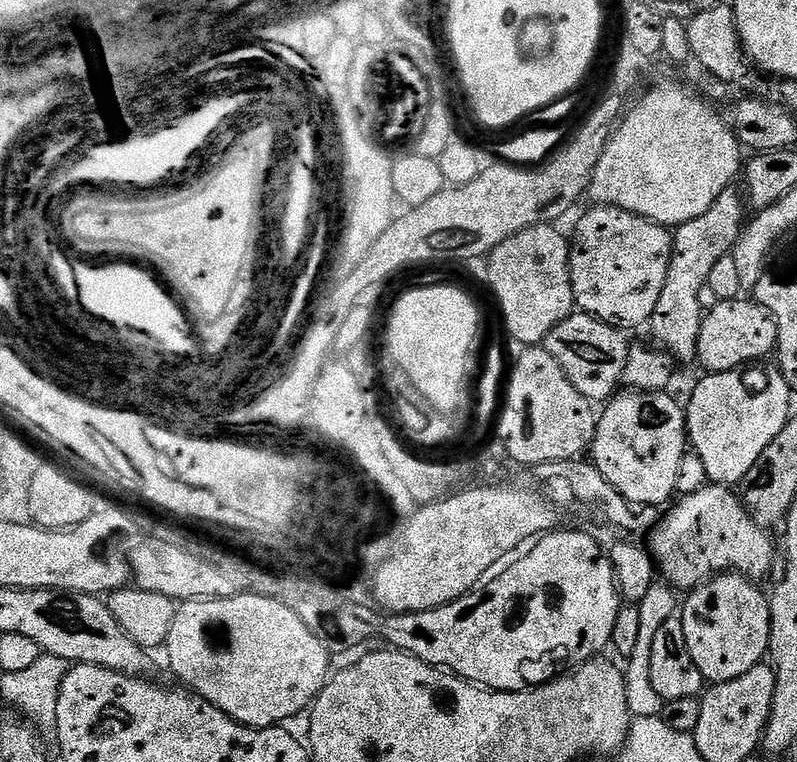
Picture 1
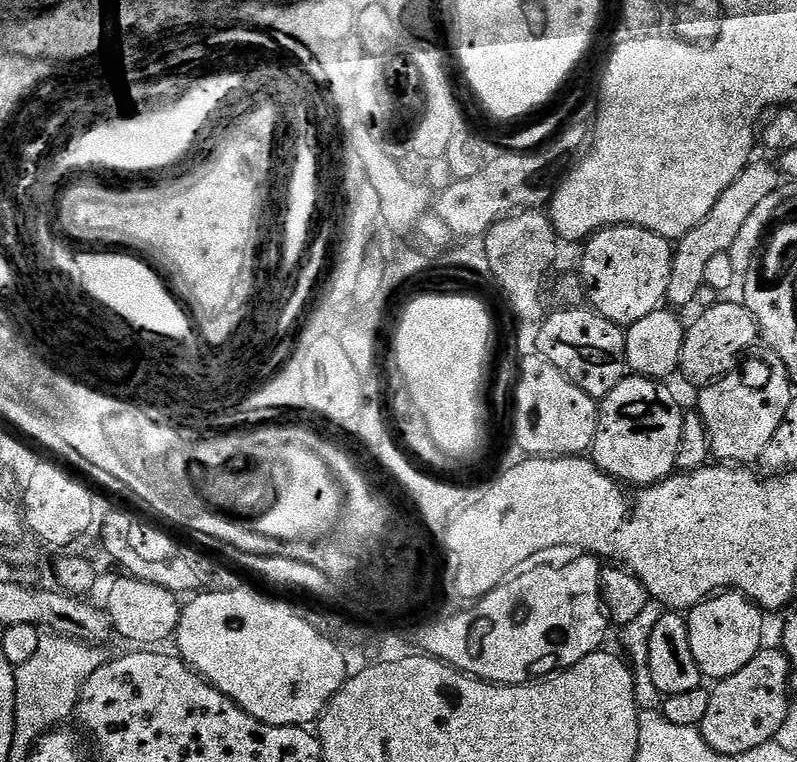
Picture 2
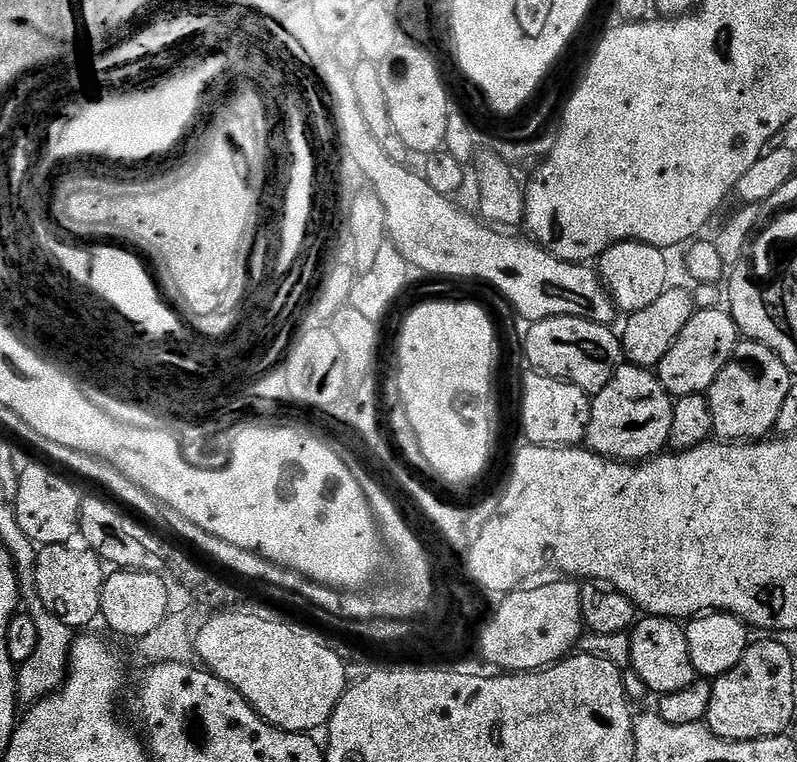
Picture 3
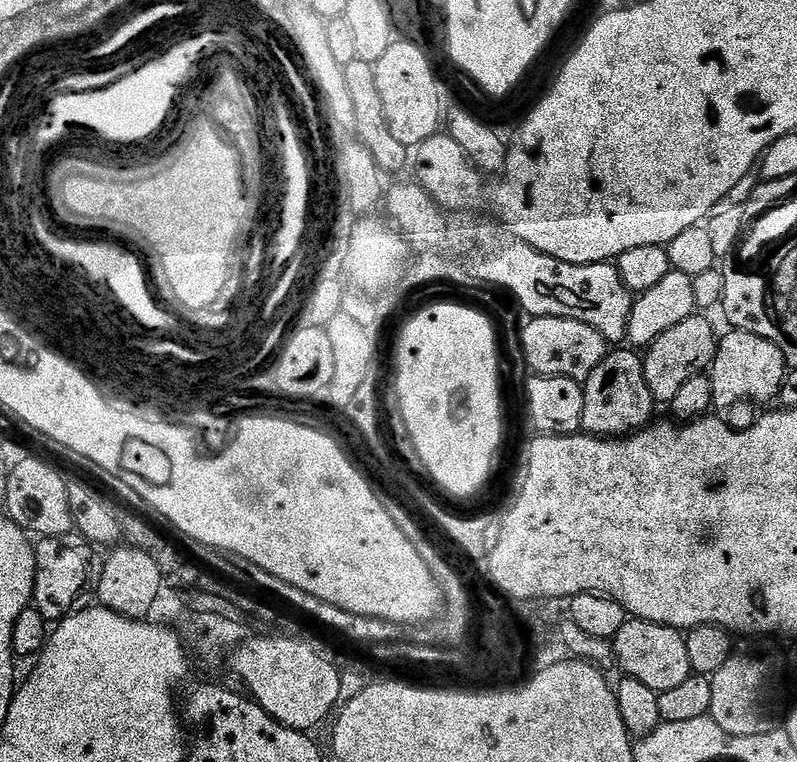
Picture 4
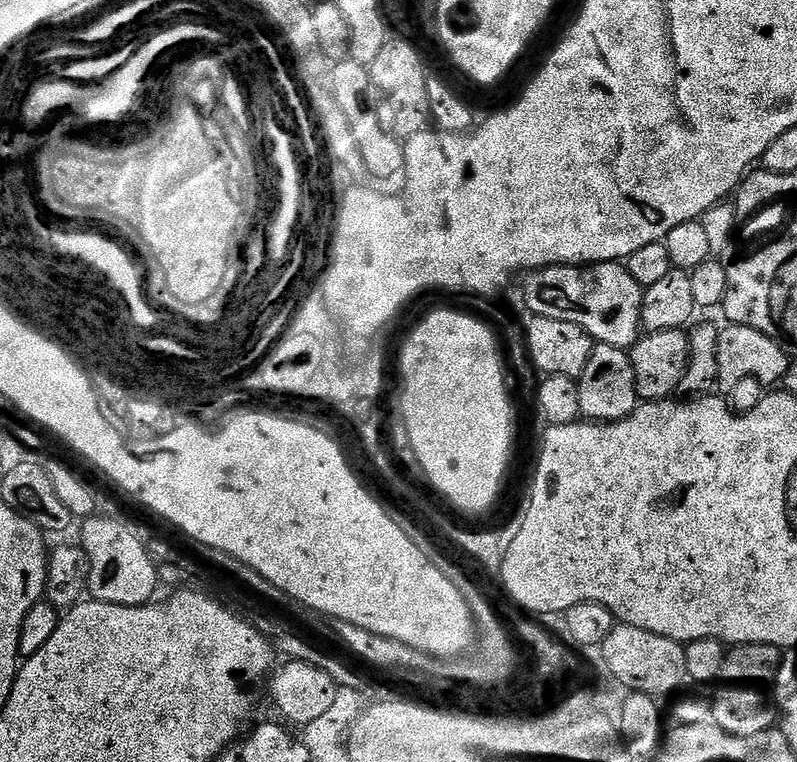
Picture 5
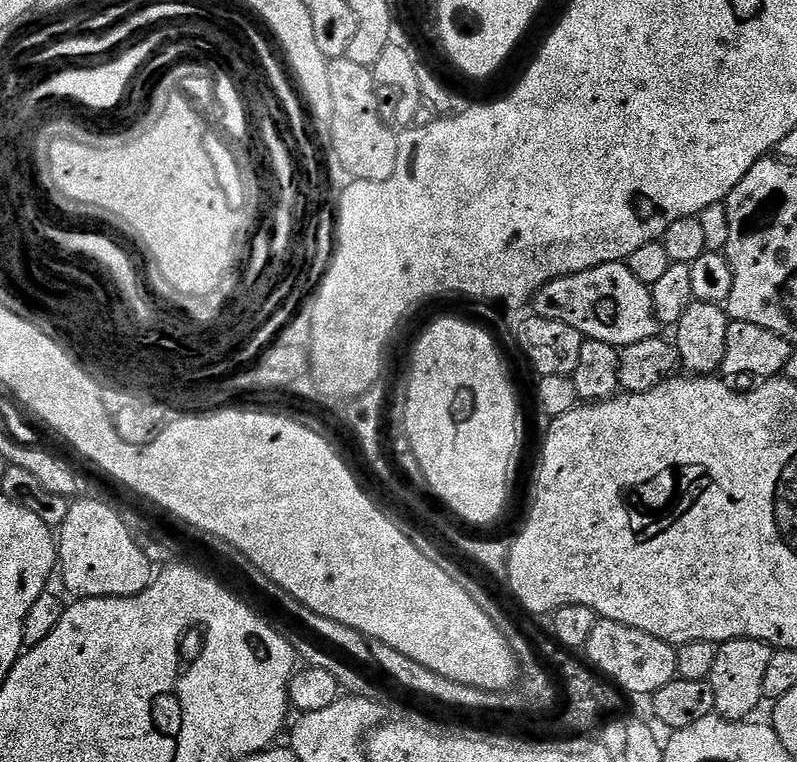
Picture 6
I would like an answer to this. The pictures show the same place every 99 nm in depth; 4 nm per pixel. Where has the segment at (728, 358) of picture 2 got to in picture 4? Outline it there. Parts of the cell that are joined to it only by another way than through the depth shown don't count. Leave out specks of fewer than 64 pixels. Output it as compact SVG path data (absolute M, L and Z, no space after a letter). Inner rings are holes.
M697 314L686 318L686 322L678 322L678 326L666 330L666 334L648 345L643 353L646 386L650 386L650 394L656 399L657 405L671 405L672 399L678 395L678 390L682 390L682 386L686 386L690 378L711 369L712 360L716 356L718 332L712 329L711 322L704 316L707 315Z

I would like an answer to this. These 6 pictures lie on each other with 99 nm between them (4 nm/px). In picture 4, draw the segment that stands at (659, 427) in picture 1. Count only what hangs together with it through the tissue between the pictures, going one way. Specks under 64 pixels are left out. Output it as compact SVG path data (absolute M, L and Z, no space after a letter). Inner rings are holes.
M620 350L609 351L602 366L582 382L584 401L580 427L589 436L627 438L653 423L652 411L658 408L656 399L650 394L650 386L646 386L643 359L635 351L616 351Z

